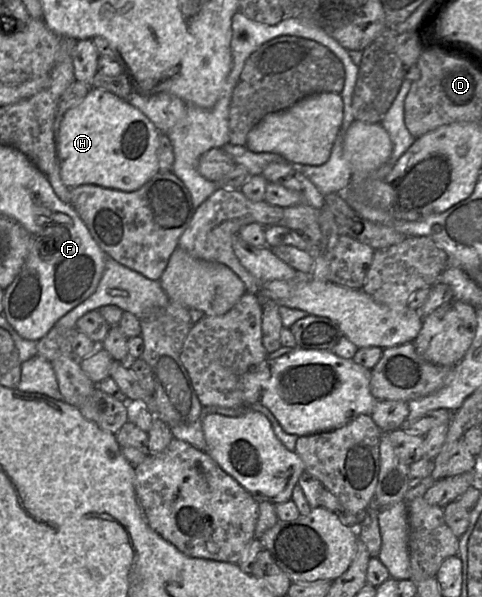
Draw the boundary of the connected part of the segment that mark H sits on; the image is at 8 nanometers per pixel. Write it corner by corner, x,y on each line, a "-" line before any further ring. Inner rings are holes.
97,87
68,109
56,136
61,180
68,188
84,184
132,192
159,172
157,146
160,131
128,101

